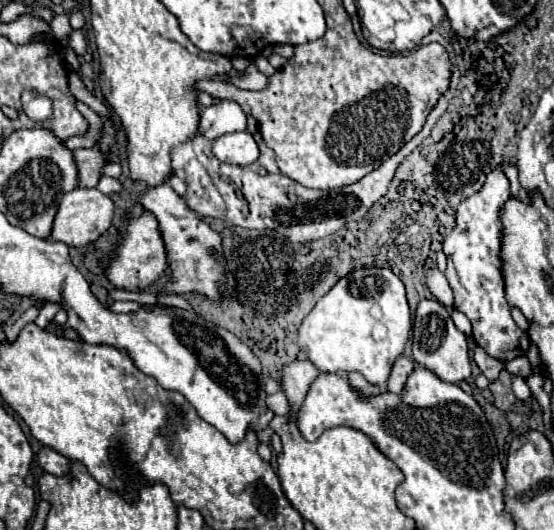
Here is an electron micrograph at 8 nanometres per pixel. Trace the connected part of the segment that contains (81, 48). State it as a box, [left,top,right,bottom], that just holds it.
[68,30,86,54]

